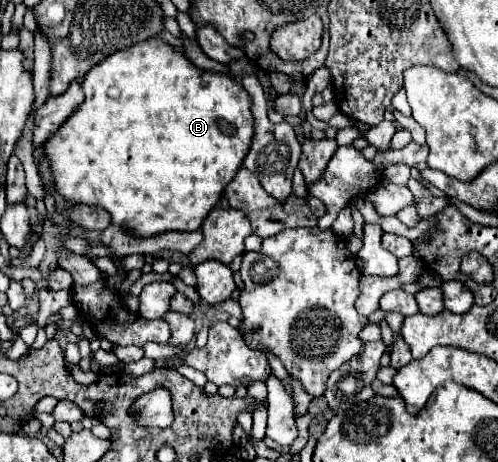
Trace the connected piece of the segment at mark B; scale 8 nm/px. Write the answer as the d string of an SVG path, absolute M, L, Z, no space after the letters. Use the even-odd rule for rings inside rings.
M150 39L150 41L142 41L138 45L132 45L128 49L122 49L118 53L112 53L98 67L90 69L90 73L86 73L86 77L82 81L82 91L84 91L82 105L60 125L58 133L54 133L54 137L48 137L48 141L44 143L44 153L48 159L50 171L54 175L54 179L52 179L54 189L70 203L74 201L74 203L86 203L92 207L106 209L112 217L112 225L122 227L124 231L128 231L134 237L152 237L152 235L160 235L166 231L196 231L196 229L200 229L206 215L218 203L224 187L234 179L234 175L252 143L252 135L254 135L252 111L250 111L252 103L250 103L250 97L244 91L244 87L240 87L228 75L198 69L178 49L164 43L162 39Z

